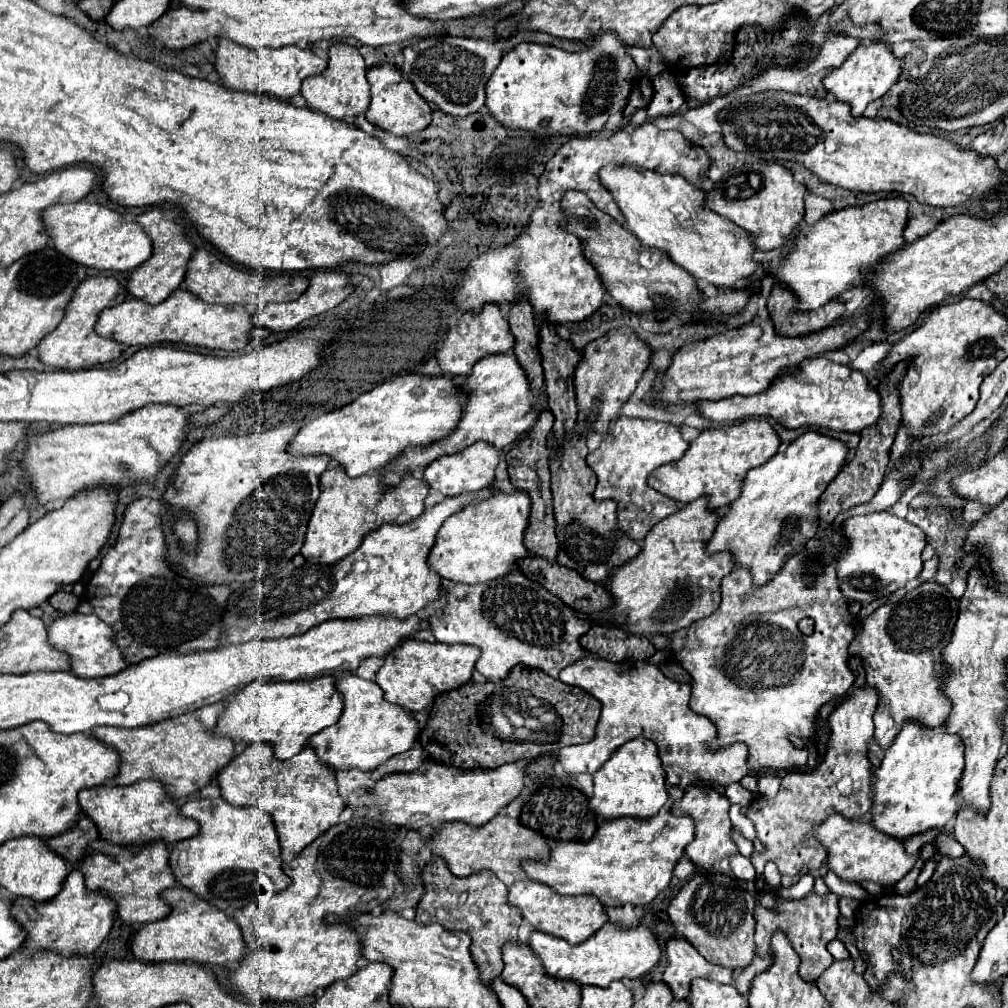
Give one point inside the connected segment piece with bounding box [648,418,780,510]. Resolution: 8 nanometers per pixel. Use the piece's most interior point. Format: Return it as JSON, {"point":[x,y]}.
{"point":[715,465]}

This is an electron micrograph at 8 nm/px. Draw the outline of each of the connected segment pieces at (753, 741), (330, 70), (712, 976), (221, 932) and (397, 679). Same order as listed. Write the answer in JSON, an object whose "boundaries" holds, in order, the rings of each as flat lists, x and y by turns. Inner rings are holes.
{"boundaries":[[[804,552,786,560,780,572,762,586,752,582,752,574,746,568,736,568,722,580,722,602,718,610,708,618,692,622,682,632,684,642,676,652,678,662,694,680,690,708,718,724,718,738,708,744,708,748,716,750,734,742,746,742,750,752,748,766,754,772,764,766,790,768,794,764,806,764,810,750,804,746,798,748,794,740,812,740,818,710,843,697,854,684,854,674,848,668,848,646,854,640,854,616,848,610,848,598,838,586,836,568,826,566,812,588,804,584,804,572],[784,610,794,610,794,616,784,618,780,614],[806,616,816,622,814,634,810,636,798,630,800,618]],[[334,44,328,50,328,68,322,74,308,76,302,82,302,92,300,92,308,108,314,112,322,112,330,118,340,120,342,116,356,116,360,112,366,112,370,104,370,84,366,80,366,64,360,52,354,46,348,44]],[[672,938,666,944,668,968,664,972,664,982,670,986,674,998,684,1000,690,994,690,982,694,978,706,978,720,984,732,984,732,970,710,964,688,940]],[[184,886,170,888,162,898,172,906,170,916,144,924,132,942,132,952,144,962,196,962,196,964,238,964,244,960,244,936,240,926,220,908,202,900]],[[406,640,396,650,392,650,392,654,388,654,388,658,384,658,384,664,376,674,376,684,384,690,384,698,388,702,398,704,408,712,426,710,426,708,434,706,434,700,440,694,450,692,454,688,460,688,462,684,468,684,472,680,474,664,476,664,478,658,480,658,480,648,472,648,472,646,466,646,466,644,442,644,442,642]]]}

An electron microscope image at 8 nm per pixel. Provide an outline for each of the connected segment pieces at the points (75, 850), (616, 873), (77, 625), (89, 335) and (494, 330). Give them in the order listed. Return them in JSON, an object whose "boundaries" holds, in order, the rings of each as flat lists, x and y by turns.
{"boundaries":[[[82,816,72,830,50,838,48,846,56,850,62,858,66,858,72,866,76,866,84,860,84,856,88,854,88,844,96,838,100,838,96,824,88,816]],[[666,806,656,816,644,820,606,820,588,842,556,842,546,864,524,862,524,870,530,880,544,882,560,894,592,894,606,908,624,906,628,902,644,906,668,888,674,866,694,836,694,820,690,820,690,816,672,816,672,810]],[[64,614,58,616,54,620,54,624,48,628,48,638,50,642,60,648,62,652,66,652,70,656,70,666,72,666,72,674,76,676,84,676,84,678,100,678,100,676,112,676,114,672,120,672,122,668,126,668,126,660,120,652,120,648,116,648,116,632,112,628,108,628,108,624,104,620,100,620,94,614]],[[92,276,86,278,74,292,64,320,58,324,58,328,54,332,50,332,46,338,42,338,42,342,38,344,38,358,42,364,52,366,52,368,60,368,60,370,78,370,78,368,92,368,98,364,106,364,112,362,116,358,120,358,122,354,122,344,112,340,112,338,102,338,96,334,94,326,98,322,98,316,104,308,116,306,120,302,124,302,128,296,126,288,112,276]],[[484,304,480,312,464,312,456,326,452,326,444,338,442,348,438,350,436,358,442,368,442,374,448,376,468,376,472,372,474,364,490,354,500,354,510,348,514,348,516,338,512,336,508,328,508,320,502,314,498,304]]]}

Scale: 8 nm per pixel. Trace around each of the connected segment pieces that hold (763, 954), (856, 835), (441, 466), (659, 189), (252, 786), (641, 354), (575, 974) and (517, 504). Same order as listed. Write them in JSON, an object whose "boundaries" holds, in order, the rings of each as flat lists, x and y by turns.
{"boundaries":[[[810,892,802,900,786,900,786,898,778,896,774,908,764,908,760,904,756,904,756,910,754,910,754,920,756,920,756,952,754,952,752,964,748,964,746,968,734,970,734,986,738,988,738,992,746,994,748,988,750,988,752,976,756,972,762,972,764,968,768,968,768,964,772,962,772,952,770,952,768,940,772,936,772,930,778,930,778,928,782,928,788,934,792,946,796,948,796,952,802,958,800,976,804,976,804,980,808,980,808,982,814,982,820,976,820,972,824,972,834,962,832,954,826,950,826,944,832,938,836,938,836,932,838,932,838,918,840,918,838,902,840,902,838,894,828,892,824,896,818,896,818,894]],[[832,814,816,828,816,838,828,848,828,868,836,872,842,880,848,882,878,882,882,886,892,886,902,880,914,864,920,860,920,854,908,854,904,842,880,832,872,820,848,820,842,814]],[[476,442,468,448,464,448,462,452,438,458,432,464,428,464,428,468,424,472,424,480,430,488,440,490,444,496,458,496,464,492,476,492,480,488,490,486,490,482,494,480,494,470,498,464,500,464,498,450,492,444]],[[608,164,600,170,600,178,626,216,626,228,644,246,666,252,672,262,688,270,694,278,732,290,746,284,762,266,752,258,756,250,752,236,744,228,706,208,706,192,688,184,682,176]],[[250,744,220,772,218,786,222,798,232,806,256,806,268,812,276,824,280,846,296,854,332,828,346,808,338,794,336,772,322,764,310,746,288,762,280,762,274,756,272,744]],[[622,326,618,330,610,330,602,338,598,338,586,346,584,358,578,364,578,368,574,370,574,386,576,386,578,406,582,408,582,412,586,416,592,414,592,402,596,398,600,400,598,416,594,422,594,432,604,434,610,428,610,422,620,416,622,404,636,390,640,378,650,368,650,360,652,360,652,350,628,326]],[[606,922,596,934,592,934,588,940,576,946,556,936,548,936,544,932,532,932,528,944,532,950,536,950,536,956,544,964,544,970,554,978,566,978,580,984,594,984,602,988,606,988,612,980,640,978,642,974,652,970,662,956,662,950,652,930,644,926,624,928,612,922]],[[514,490,512,494,500,494,492,496,492,500,470,504,442,524,428,558,430,566,442,578,462,584,482,584,512,574,514,570,520,572,518,560,530,556,524,546,528,520,530,496,524,490]]]}

